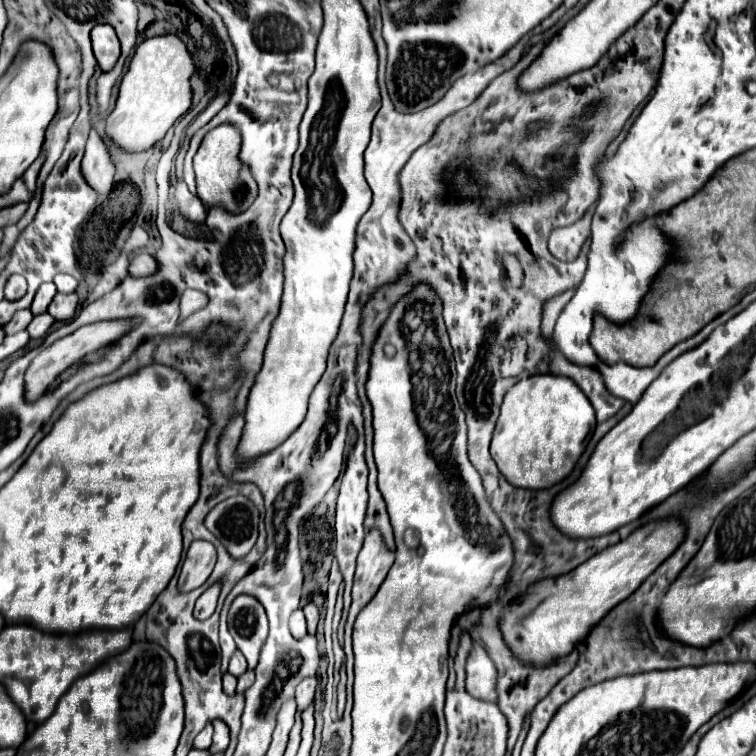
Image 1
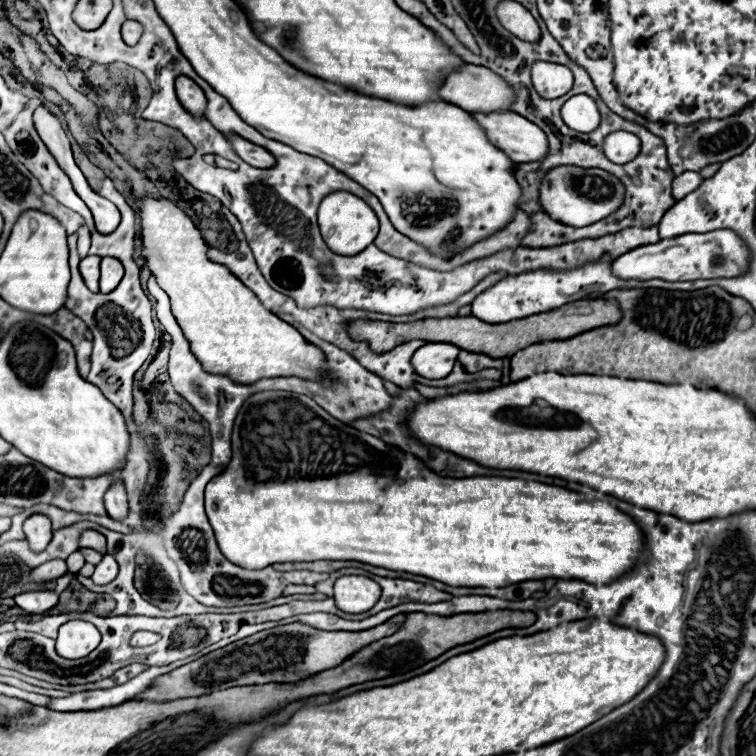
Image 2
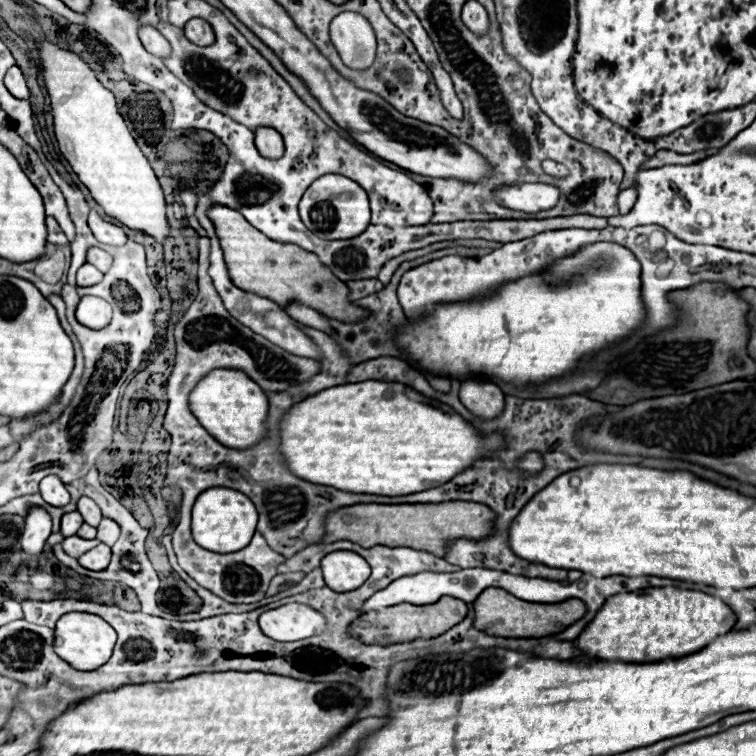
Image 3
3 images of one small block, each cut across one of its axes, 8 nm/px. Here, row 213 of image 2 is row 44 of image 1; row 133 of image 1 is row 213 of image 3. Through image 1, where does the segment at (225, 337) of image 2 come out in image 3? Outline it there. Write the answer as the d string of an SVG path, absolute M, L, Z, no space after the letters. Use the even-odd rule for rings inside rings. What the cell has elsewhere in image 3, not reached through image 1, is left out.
M42 42L38 50L44 60L44 80L52 104L54 134L62 156L108 216L136 232L154 236L164 244L170 236L164 194L148 160L130 136L126 122L118 112L114 94L96 80L94 72L78 54L50 42Z

